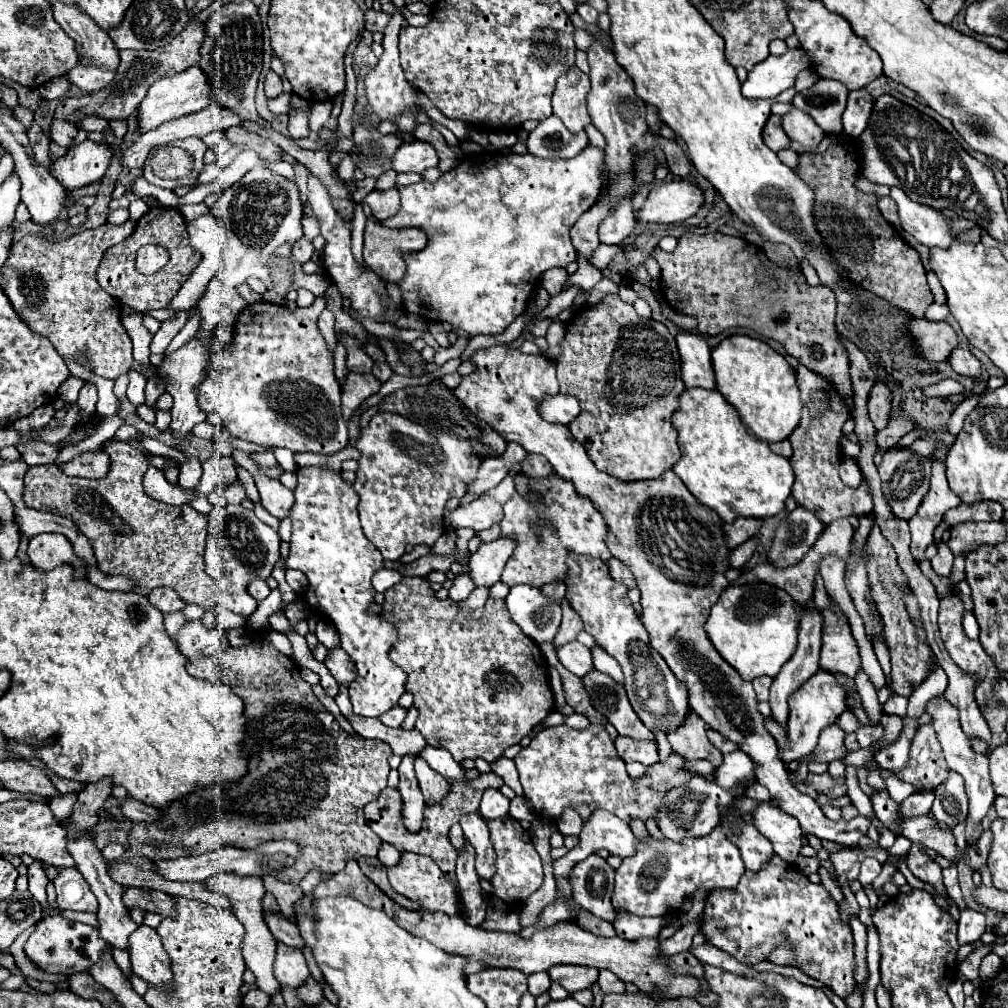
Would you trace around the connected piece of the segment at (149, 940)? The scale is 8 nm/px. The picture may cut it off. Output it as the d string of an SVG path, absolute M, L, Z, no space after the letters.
M143 924L129 936L129 954L133 972L149 986L163 990L169 990L169 986L173 986L169 954L165 952L161 938L155 934L153 928Z

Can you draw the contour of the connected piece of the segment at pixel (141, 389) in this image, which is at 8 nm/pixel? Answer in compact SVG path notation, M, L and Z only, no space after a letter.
M135 370L129 372L129 378L131 378L131 382L129 382L129 388L127 388L127 398L137 408L137 406L141 406L145 402L145 384L147 384L147 378L143 378Z

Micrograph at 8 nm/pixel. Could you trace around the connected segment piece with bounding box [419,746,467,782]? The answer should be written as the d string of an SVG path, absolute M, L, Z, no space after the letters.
M427 746L421 754L419 754L435 772L439 772L443 778L453 778L455 782L463 782L467 780L465 776L465 770L461 768L459 762L453 760L451 754L447 754L447 750L441 750L441 748L431 748Z

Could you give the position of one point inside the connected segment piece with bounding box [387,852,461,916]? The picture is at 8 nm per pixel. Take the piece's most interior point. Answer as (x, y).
(416, 877)

